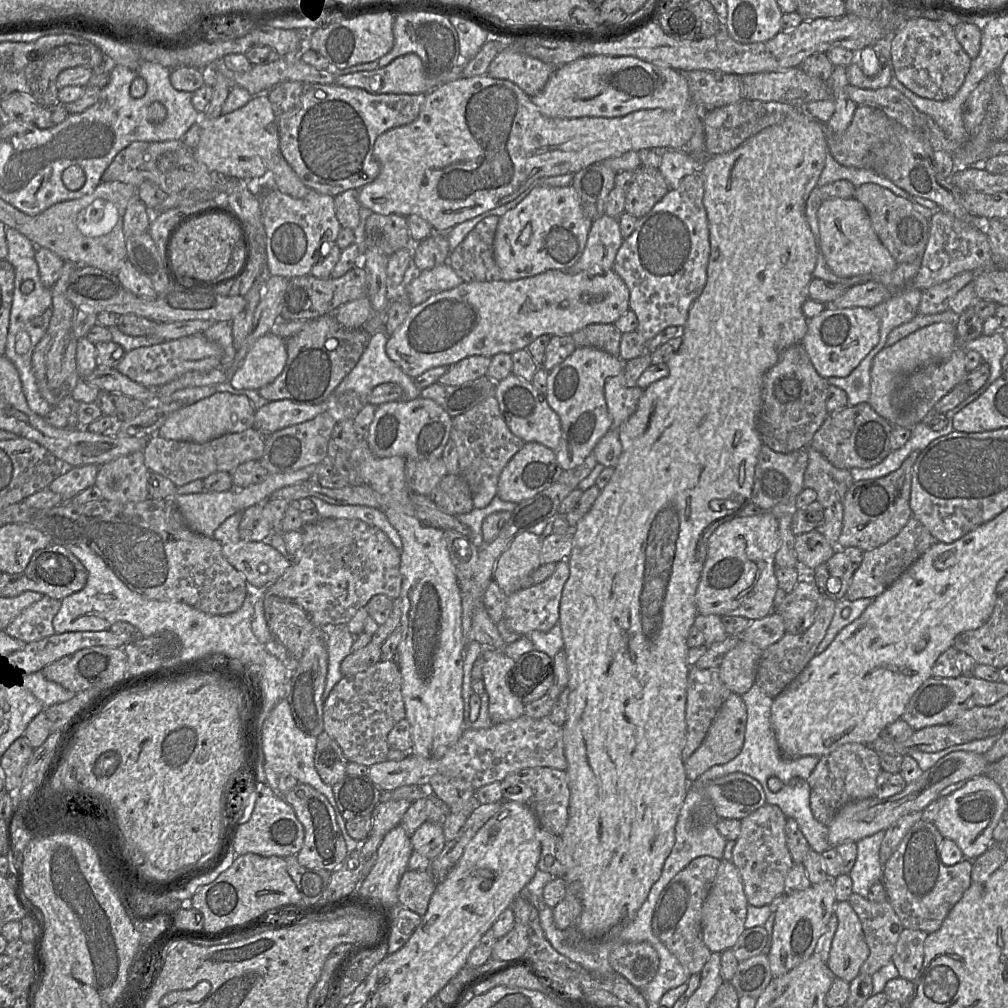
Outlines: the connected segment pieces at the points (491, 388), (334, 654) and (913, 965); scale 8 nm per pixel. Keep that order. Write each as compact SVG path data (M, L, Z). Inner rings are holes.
M484 375L456 386L436 382L424 388L419 397L433 400L453 418L467 412L486 398L495 396L496 387L497 383Z
M346 624L319 626L325 637L328 651L328 668L325 688L322 694L323 702L333 687L342 679L340 665L344 658L352 653L352 644L355 636L351 634Z
M904 928L896 944L892 962L899 976L909 981L918 977L924 960L924 943L928 934L921 930Z

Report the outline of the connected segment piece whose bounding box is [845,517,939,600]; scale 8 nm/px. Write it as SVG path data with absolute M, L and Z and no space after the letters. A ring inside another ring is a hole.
M911 517L903 529L885 544L864 551L863 560L855 571L845 598L875 598L890 587L915 561L937 541L929 530L915 517Z

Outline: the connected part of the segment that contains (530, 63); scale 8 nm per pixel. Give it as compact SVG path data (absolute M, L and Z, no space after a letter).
M502 50L490 63L487 75L519 86L533 97L540 93L555 67L514 50Z

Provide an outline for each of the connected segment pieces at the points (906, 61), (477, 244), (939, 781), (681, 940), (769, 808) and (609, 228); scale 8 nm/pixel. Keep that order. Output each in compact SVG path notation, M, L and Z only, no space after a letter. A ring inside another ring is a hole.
M911 17L903 21L891 41L891 60L896 78L920 97L946 100L964 83L972 59L956 38L954 27L944 21Z
M500 217L481 220L449 255L448 264L464 281L498 281L501 270L494 255L494 239Z
M954 751L939 759L934 766L924 771L919 778L907 784L901 792L895 795L885 799L873 796L846 804L828 826L830 846L837 847L845 842L857 843L878 831L885 831L900 817L912 812L923 811L933 800L940 797L941 791L947 786L984 774L988 765L989 763L982 754Z
M701 856L677 873L660 894L652 919L654 934L692 975L700 974L712 952L703 940L702 906L715 879L721 860Z
M766 803L741 820L741 833L732 849L731 862L738 868L748 904L756 907L770 903L785 891L785 880L794 865L787 846L787 817L775 804Z
M604 214L592 222L586 247L580 259L568 270L563 271L596 276L613 270L623 240L619 220Z

